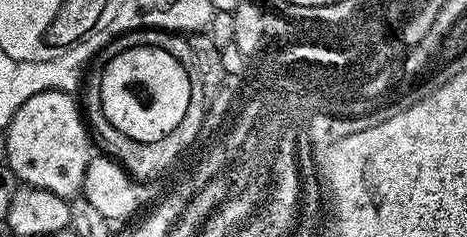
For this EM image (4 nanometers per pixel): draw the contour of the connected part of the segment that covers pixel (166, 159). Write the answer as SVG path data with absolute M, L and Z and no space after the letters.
M197 71L189 78L191 83L191 103L187 103L187 115L183 115L183 119L179 123L179 127L175 127L175 131L171 131L168 135L163 135L163 139L155 139L154 141L136 141L127 135L123 135L123 131L119 131L119 127L115 127L103 115L101 110L101 90L96 80L86 80L83 85L85 89L85 101L83 97L83 117L87 122L88 128L94 134L97 133L105 140L108 156L113 158L132 178L134 182L153 181L156 177L161 177L193 144L197 141L197 136L203 133L205 129L205 106L207 104L207 92L205 93L205 77L204 72Z

